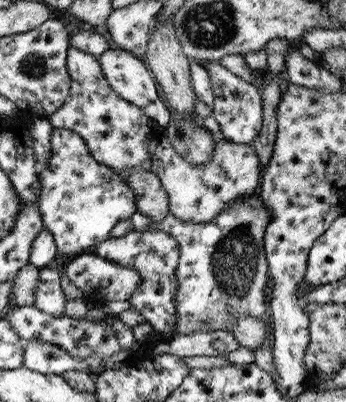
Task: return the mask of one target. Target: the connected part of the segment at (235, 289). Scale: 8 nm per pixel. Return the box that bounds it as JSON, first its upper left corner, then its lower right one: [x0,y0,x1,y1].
[130,189,271,338]

